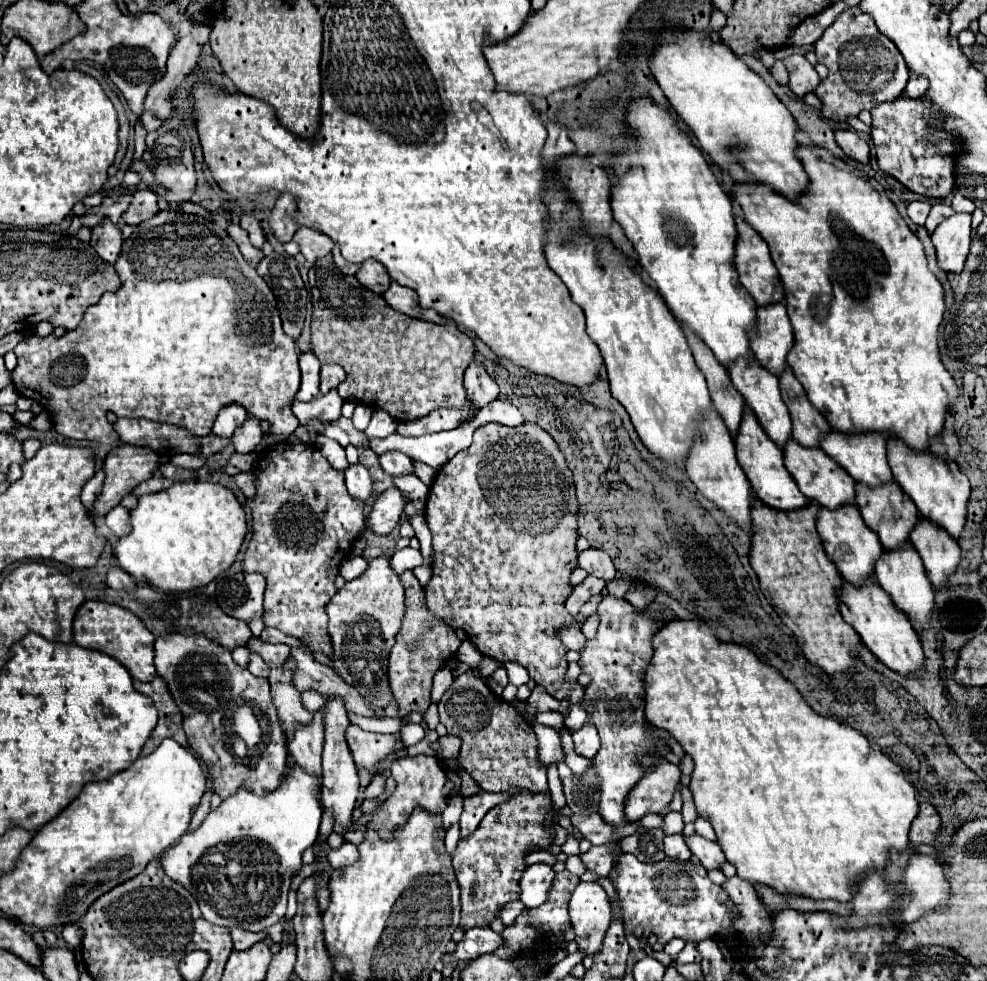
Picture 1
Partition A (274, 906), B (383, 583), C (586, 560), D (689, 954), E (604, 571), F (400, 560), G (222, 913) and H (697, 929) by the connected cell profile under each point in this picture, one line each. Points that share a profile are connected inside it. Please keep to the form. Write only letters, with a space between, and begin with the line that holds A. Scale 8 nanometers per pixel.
A G
B
C E
D
F
H

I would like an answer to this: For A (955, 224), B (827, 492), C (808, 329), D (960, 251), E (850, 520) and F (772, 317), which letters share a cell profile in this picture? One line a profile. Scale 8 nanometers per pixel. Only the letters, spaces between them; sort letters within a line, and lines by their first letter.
A D
B
C
E
F

